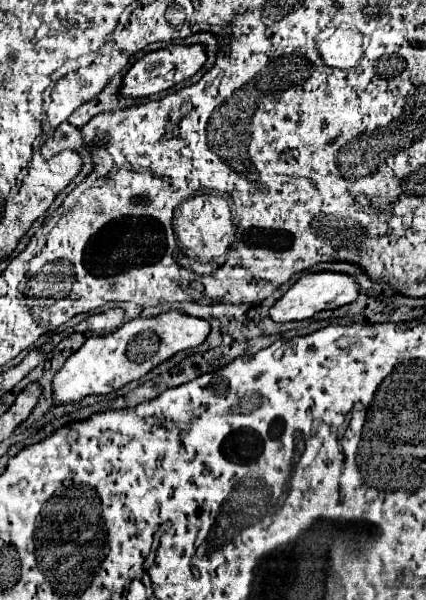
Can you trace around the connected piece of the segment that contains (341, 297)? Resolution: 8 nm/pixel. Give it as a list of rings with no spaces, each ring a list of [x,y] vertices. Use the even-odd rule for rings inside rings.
[[[305,273],[271,309],[269,309],[269,317],[275,323],[285,323],[285,321],[303,321],[303,319],[311,319],[315,313],[325,311],[325,309],[337,309],[343,307],[351,301],[355,301],[359,295],[359,287],[355,283],[353,277],[349,275],[341,275],[341,273]]]

